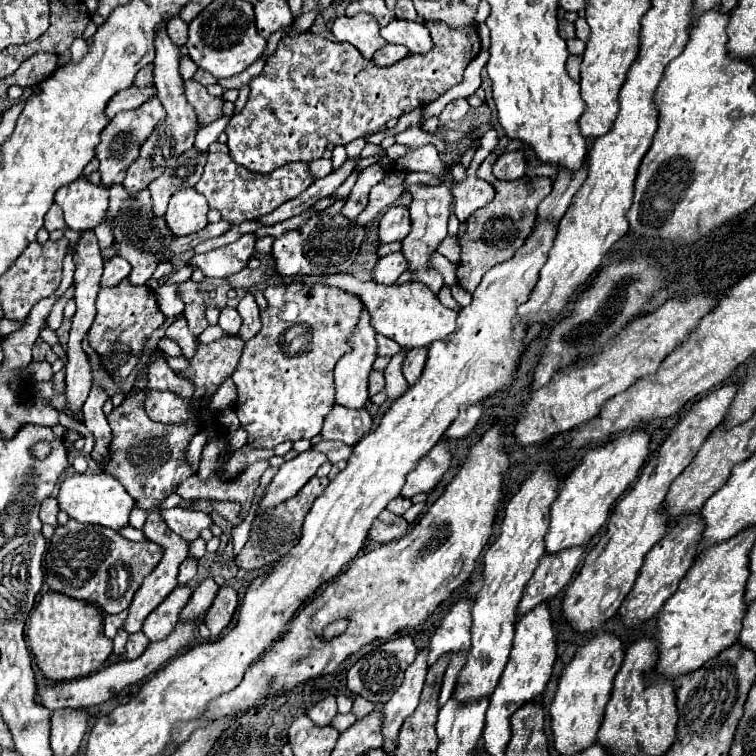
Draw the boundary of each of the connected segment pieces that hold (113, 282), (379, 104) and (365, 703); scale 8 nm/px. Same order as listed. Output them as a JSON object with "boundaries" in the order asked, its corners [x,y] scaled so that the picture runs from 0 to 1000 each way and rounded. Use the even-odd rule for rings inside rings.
{"boundaries":[[[[152,339],[144,347],[139,347],[139,360],[134,365],[134,381],[149,381],[157,376],[157,370],[163,370],[168,362],[173,360],[173,349],[160,341]]],[[[562,29],[562,37],[570,45],[573,66],[565,71],[541,71],[536,79],[528,79],[517,87],[499,87],[493,79],[483,79],[464,58],[443,58],[411,42],[372,50],[366,66],[353,77],[345,98],[329,108],[332,122],[324,143],[311,151],[298,169],[298,177],[303,180],[300,193],[306,198],[306,209],[329,228],[343,230],[356,230],[364,222],[393,212],[411,214],[425,209],[435,188],[456,193],[475,180],[504,172],[517,156],[528,156],[589,124],[597,114],[610,108],[615,87],[636,66],[636,53],[628,34],[597,37],[586,29]]],[[[470,921],[470,926],[467,926],[467,939],[464,939],[464,942],[470,944],[472,952],[488,947],[493,939],[496,939],[496,931],[491,931],[488,926],[475,926],[475,921]]]]}

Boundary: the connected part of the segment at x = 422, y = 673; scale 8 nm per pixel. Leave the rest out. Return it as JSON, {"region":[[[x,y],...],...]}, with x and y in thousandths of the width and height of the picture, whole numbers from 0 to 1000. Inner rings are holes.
{"region":[[[565,857],[552,865],[549,876],[536,889],[536,899],[533,899],[530,910],[507,934],[504,966],[507,966],[507,981],[512,981],[507,987],[507,992],[512,987],[522,989],[525,971],[528,971],[528,963],[530,963],[533,952],[554,931],[554,921],[557,921],[557,913],[560,913],[560,905],[562,905],[562,894],[565,894],[565,876],[562,876],[562,870],[565,870]]]}

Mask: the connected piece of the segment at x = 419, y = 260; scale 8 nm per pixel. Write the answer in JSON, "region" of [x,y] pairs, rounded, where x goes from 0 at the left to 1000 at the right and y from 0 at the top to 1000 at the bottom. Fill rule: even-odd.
{"region":[[[581,243],[581,246],[541,246],[541,254],[546,257],[544,267],[544,307],[530,320],[530,336],[536,339],[541,357],[546,360],[546,370],[562,376],[573,389],[581,389],[586,381],[586,365],[570,354],[567,341],[578,331],[581,320],[591,312],[591,291],[597,278],[597,243]]]}

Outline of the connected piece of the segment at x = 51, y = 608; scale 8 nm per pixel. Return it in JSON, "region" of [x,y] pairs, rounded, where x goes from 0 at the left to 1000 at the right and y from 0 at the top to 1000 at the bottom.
{"region":[[[73,783],[57,786],[49,804],[44,807],[44,812],[38,817],[36,847],[38,847],[41,862],[46,868],[46,876],[49,876],[52,886],[60,892],[60,897],[65,897],[70,902],[83,902],[83,899],[97,899],[97,897],[107,897],[120,889],[128,889],[131,881],[136,881],[136,876],[149,862],[149,849],[136,841],[134,825],[136,825],[136,810],[128,802],[91,791],[91,788],[81,788],[78,783],[75,786]]]}

